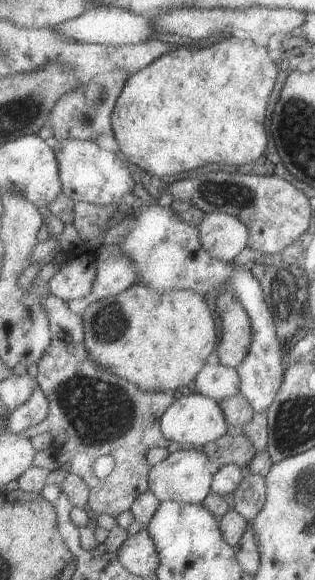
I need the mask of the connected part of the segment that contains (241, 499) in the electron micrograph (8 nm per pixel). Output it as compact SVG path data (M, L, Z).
M246 471L234 493L234 502L234 508L249 522L254 522L267 505L267 478Z

